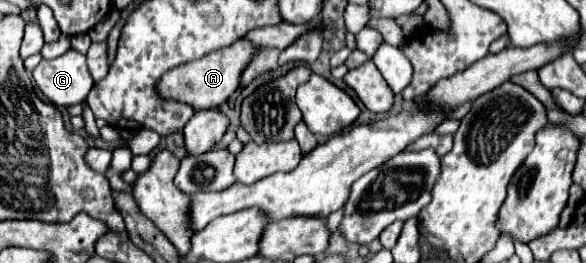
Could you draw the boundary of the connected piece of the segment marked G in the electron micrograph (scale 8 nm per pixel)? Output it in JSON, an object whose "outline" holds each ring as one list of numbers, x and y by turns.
{"outline":[[69,49,57,59,43,59,33,69,33,79,37,89,55,107,71,107,83,103,93,87,89,77,85,55]]}

